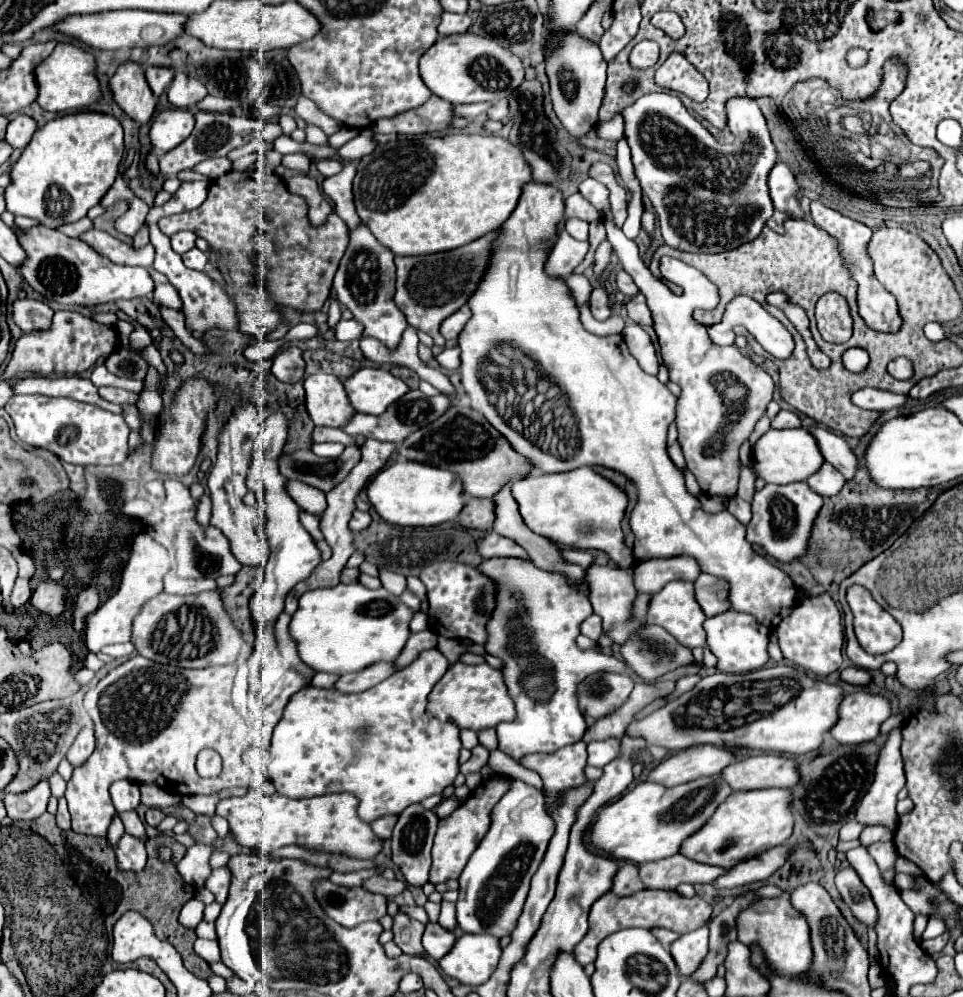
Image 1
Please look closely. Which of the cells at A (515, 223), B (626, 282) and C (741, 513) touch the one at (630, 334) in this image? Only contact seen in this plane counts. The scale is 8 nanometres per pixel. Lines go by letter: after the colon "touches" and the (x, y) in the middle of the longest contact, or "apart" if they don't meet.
A: touches (636, 357)
B: apart
C: apart

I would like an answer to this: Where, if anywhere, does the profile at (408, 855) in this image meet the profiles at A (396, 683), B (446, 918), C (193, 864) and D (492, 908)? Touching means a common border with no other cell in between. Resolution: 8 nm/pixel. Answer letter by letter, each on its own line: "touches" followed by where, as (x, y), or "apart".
A: touches (409, 805)
B: apart
C: apart
D: apart

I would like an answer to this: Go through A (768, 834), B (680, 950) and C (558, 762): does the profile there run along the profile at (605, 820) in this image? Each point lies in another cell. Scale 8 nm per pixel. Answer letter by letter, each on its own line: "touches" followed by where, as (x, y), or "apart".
A: touches (706, 823)
B: apart
C: apart

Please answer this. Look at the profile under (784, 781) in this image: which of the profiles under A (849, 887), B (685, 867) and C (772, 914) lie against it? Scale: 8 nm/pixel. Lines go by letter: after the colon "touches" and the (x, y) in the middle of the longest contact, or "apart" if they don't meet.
A: apart
B: apart
C: apart

